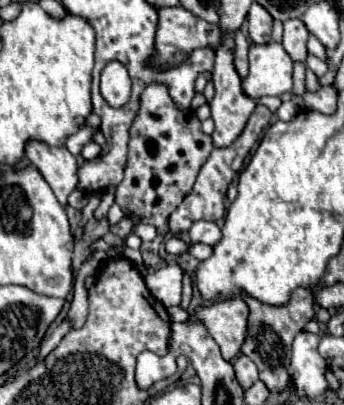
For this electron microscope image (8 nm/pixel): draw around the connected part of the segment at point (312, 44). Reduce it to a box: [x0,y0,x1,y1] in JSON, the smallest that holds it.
[308,36,328,62]

